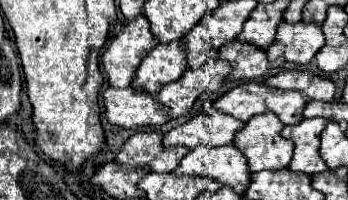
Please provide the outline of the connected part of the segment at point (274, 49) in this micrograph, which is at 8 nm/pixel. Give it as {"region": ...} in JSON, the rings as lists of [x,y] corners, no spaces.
{"region":[[[281,21],[277,27],[275,43],[267,47],[269,61],[275,61],[277,57],[285,57],[291,63],[307,65],[315,53],[325,43],[325,35],[321,33],[321,25],[317,23],[287,23]]]}

